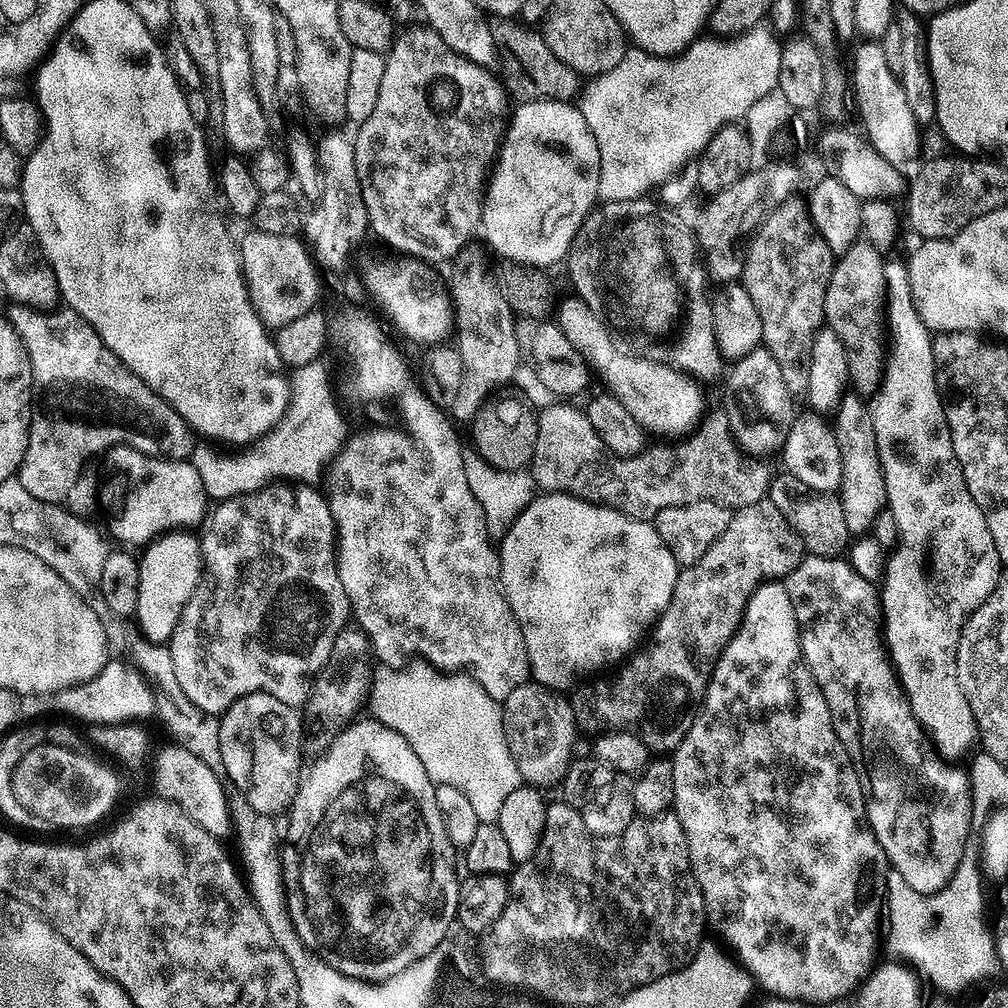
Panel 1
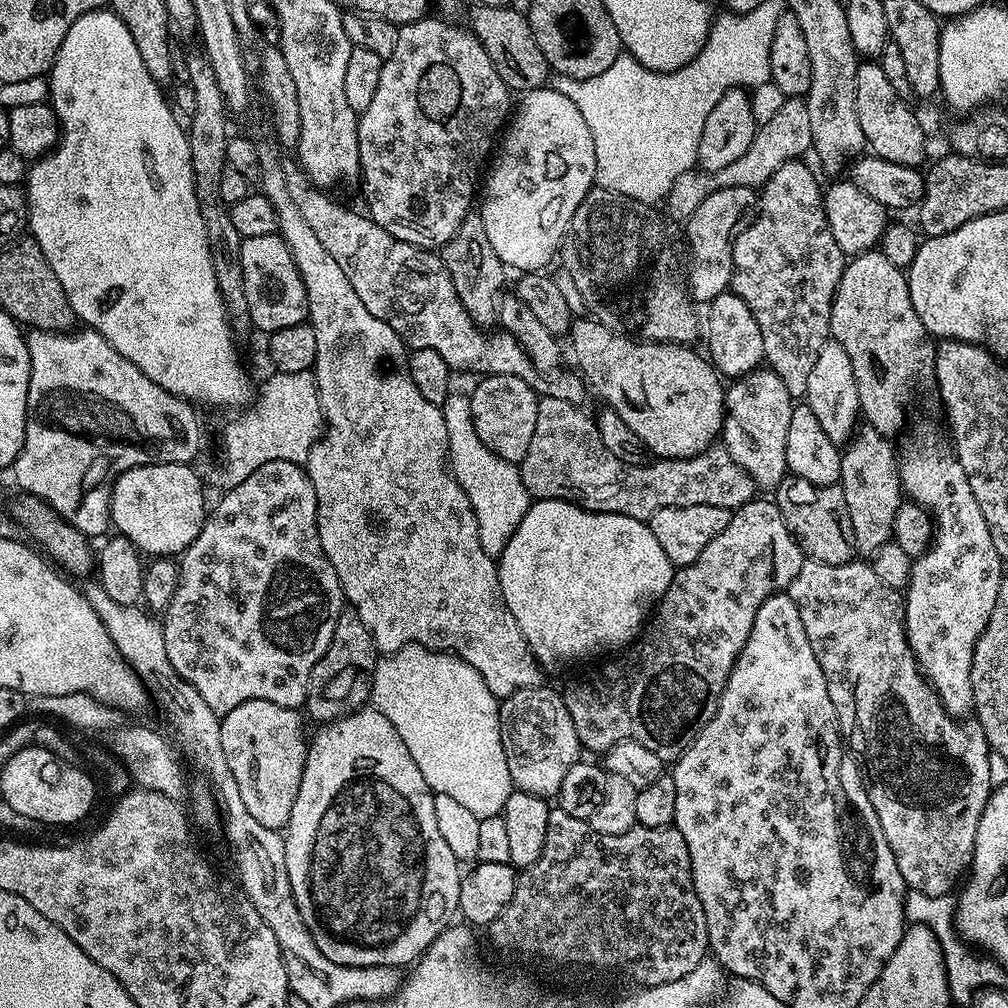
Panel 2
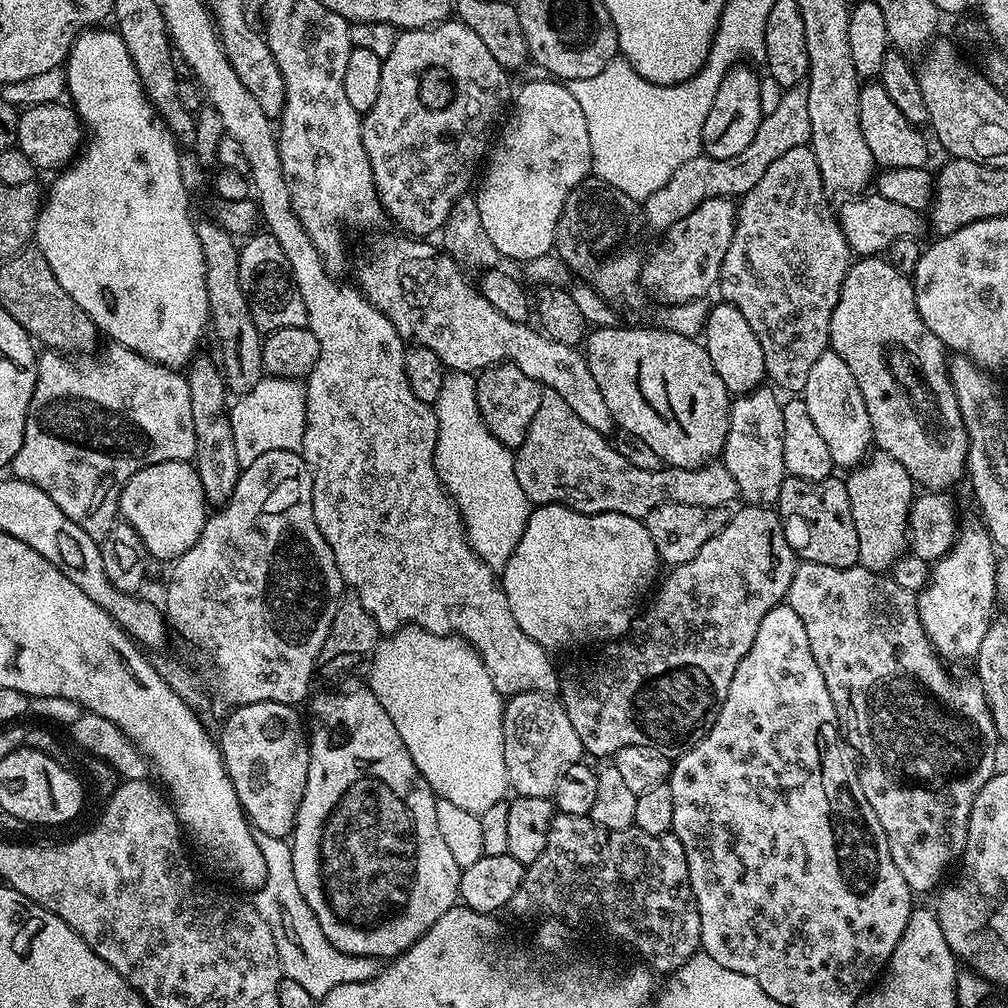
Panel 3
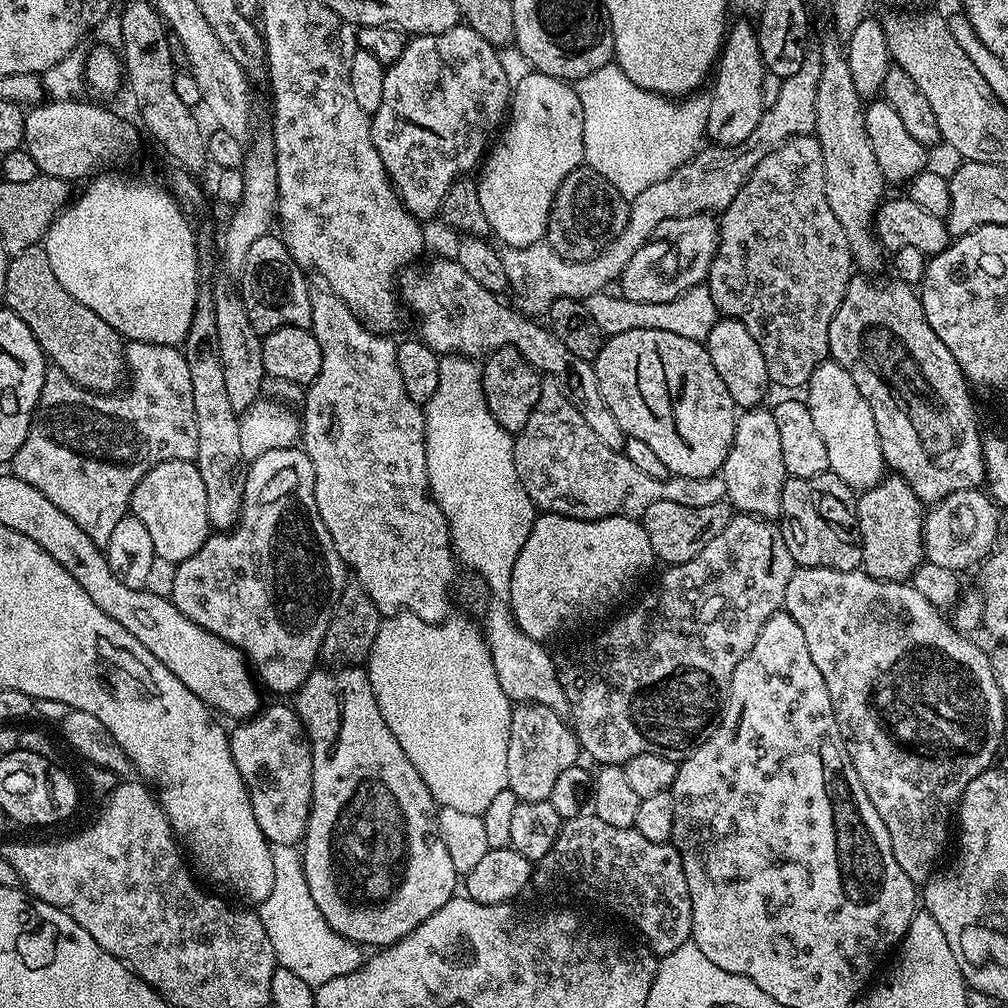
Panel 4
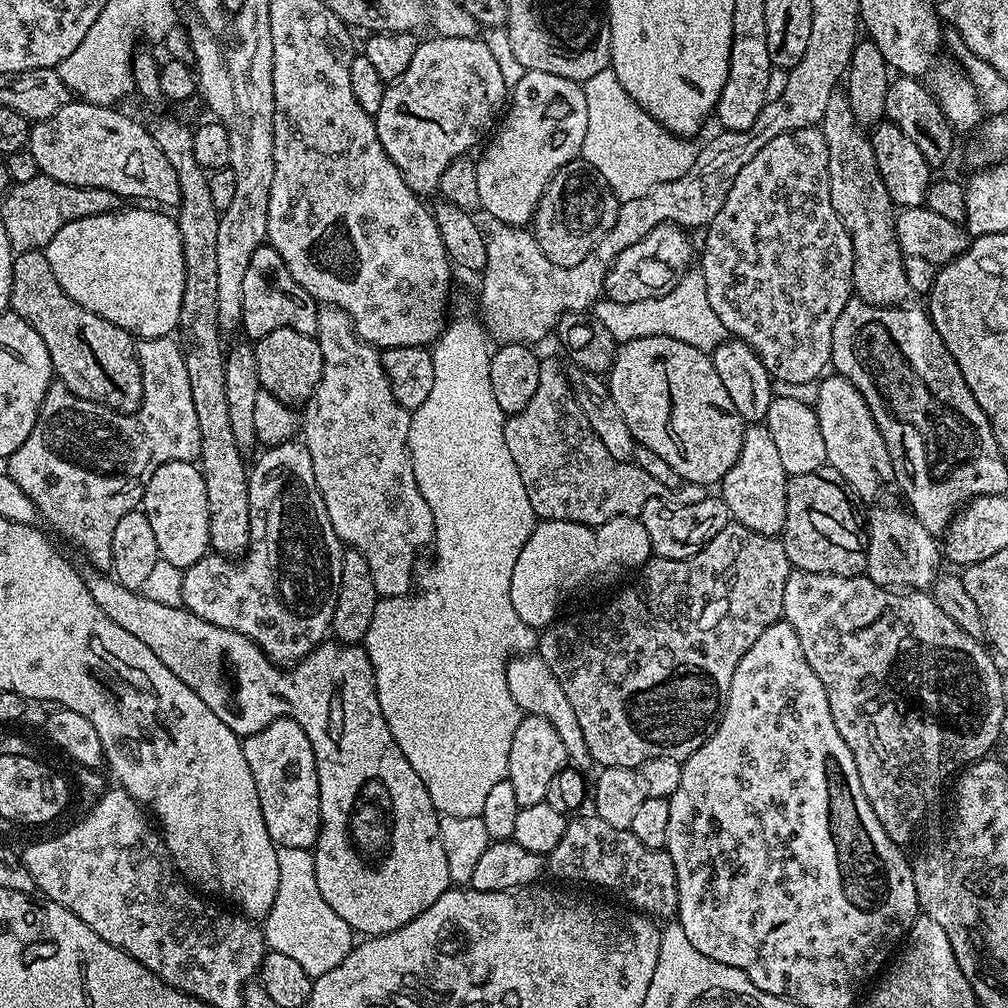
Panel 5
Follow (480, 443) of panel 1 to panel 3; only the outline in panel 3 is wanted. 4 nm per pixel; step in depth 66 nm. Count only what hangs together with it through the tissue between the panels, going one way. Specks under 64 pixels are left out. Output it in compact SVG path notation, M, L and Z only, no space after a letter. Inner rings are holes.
M493 364L476 376L476 397L478 410L482 414L484 424L498 438L498 442L513 450L519 448L526 438L526 430L530 430L530 422L534 422L534 414L538 410L538 402L542 402L542 386L530 374L522 374L518 366L509 364Z

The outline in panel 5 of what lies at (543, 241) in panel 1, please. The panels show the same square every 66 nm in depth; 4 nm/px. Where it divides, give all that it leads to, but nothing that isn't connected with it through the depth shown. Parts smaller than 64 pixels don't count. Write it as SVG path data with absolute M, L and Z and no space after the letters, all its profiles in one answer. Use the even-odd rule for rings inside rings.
M525 71L524 77L517 84L513 83L510 88L510 103L502 116L502 123L495 129L494 135L487 141L488 149L484 152L484 157L476 160L476 169L478 170L478 198L480 199L480 208L488 211L493 216L493 221L501 224L510 224L513 226L524 226L532 219L536 213L538 202L550 182L550 178L559 168L566 166L571 160L577 159L583 153L584 139L586 138L586 94L583 87L577 81L570 78L558 78L558 74L542 74L541 72Z

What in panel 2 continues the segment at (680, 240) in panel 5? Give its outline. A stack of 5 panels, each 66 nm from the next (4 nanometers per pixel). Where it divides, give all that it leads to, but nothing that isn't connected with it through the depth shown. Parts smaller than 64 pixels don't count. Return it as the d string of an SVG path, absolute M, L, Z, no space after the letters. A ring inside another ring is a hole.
M720 188L714 194L710 194L710 198L706 198L702 202L702 206L698 206L698 210L694 210L694 214L690 214L690 218L686 221L688 228L688 236L686 232L686 252L692 255L692 261L686 264L686 279L688 281L688 291L693 301L711 302L714 298L718 298L718 294L729 291L732 283L732 247L736 241L736 235L743 228L747 228L750 221L755 217L758 211L758 196L753 189L750 188Z

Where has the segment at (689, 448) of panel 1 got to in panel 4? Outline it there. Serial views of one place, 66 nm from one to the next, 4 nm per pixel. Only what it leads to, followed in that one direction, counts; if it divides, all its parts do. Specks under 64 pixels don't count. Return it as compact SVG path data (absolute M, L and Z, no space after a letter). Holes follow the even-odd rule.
M551 378L545 379L541 383L540 393L538 394L538 406L534 406L530 418L526 418L526 426L522 426L522 430L515 433L512 442L512 461L514 462L514 470L518 470L518 478L526 490L526 494L530 494L532 503L536 505L541 513L553 512L559 516L569 516L570 518L578 518L579 520L601 520L607 516L640 518L643 517L646 506L652 505L653 502L678 502L681 506L711 506L713 502L718 502L726 497L724 477L720 474L711 476L710 478L686 478L685 476L669 475L667 480L659 480L658 478L650 478L650 474L646 474L643 470L638 470L638 466L634 466L634 462L630 462L630 458L626 458L623 451L615 452L614 450L610 450L610 446L603 444L594 435L594 430L590 430L590 426L586 426L586 418L582 418L582 414L578 414L578 410L570 402L570 398L565 394L563 388Z

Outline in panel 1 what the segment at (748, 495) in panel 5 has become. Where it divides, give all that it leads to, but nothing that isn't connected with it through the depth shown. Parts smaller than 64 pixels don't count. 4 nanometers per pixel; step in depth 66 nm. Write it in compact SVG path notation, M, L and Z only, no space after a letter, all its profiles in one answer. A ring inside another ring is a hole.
M761 346L735 361L727 369L723 384L722 411L728 416L728 425L737 444L747 455L757 458L768 458L771 452L779 453L798 411L797 401L790 390L786 390L786 382L782 379L782 366L778 366L768 349Z

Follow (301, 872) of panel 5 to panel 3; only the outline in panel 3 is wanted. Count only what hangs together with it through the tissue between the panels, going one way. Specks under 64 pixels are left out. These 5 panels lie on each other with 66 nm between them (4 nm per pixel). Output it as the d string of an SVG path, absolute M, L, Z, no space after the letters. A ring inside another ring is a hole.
M259 834L256 841L266 864L266 882L261 888L255 889L254 903L266 926L270 926L270 934L274 934L281 973L287 979L298 982L298 986L306 989L306 994L317 998L323 998L334 986L362 982L378 975L382 964L377 957L346 954L334 947L326 934L322 934L318 918L314 918L314 910L306 906L302 890L298 890L298 882L294 882L291 843L287 839L270 838L270 834Z

